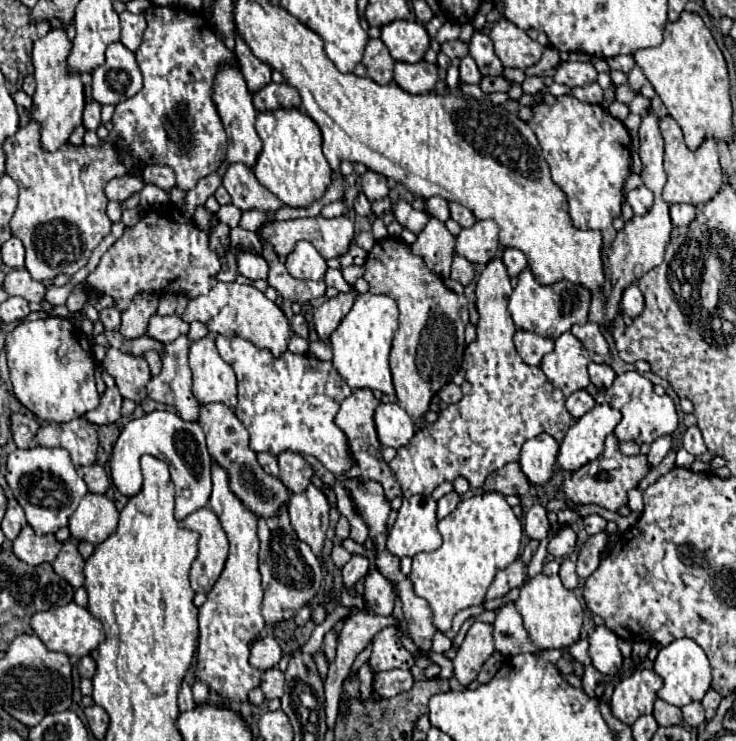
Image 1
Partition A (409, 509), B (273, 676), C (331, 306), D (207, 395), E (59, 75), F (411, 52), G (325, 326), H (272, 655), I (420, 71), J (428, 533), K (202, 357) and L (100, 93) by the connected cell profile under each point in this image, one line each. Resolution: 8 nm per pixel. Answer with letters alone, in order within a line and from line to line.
A J
B
C G
D K
E
F
H
I
L

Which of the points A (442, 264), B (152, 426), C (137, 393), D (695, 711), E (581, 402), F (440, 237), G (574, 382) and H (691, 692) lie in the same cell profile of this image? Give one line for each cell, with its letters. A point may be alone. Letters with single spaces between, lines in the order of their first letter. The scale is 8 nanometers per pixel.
A F
B
C
D
E
G
H

